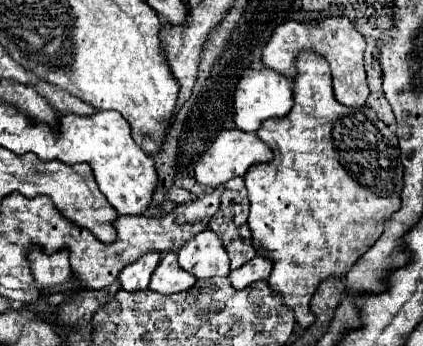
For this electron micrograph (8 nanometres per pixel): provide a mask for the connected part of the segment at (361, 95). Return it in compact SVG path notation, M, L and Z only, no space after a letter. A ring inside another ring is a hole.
M321 17L319 23L299 23L299 21L285 21L279 27L275 27L271 39L267 41L263 49L263 63L285 75L287 79L295 79L295 55L303 49L311 49L319 55L323 55L333 73L333 89L335 97L339 103L349 105L349 107L361 107L367 101L369 87L365 79L365 69L363 69L363 53L365 53L365 39L363 35L353 27L353 23L347 17Z

